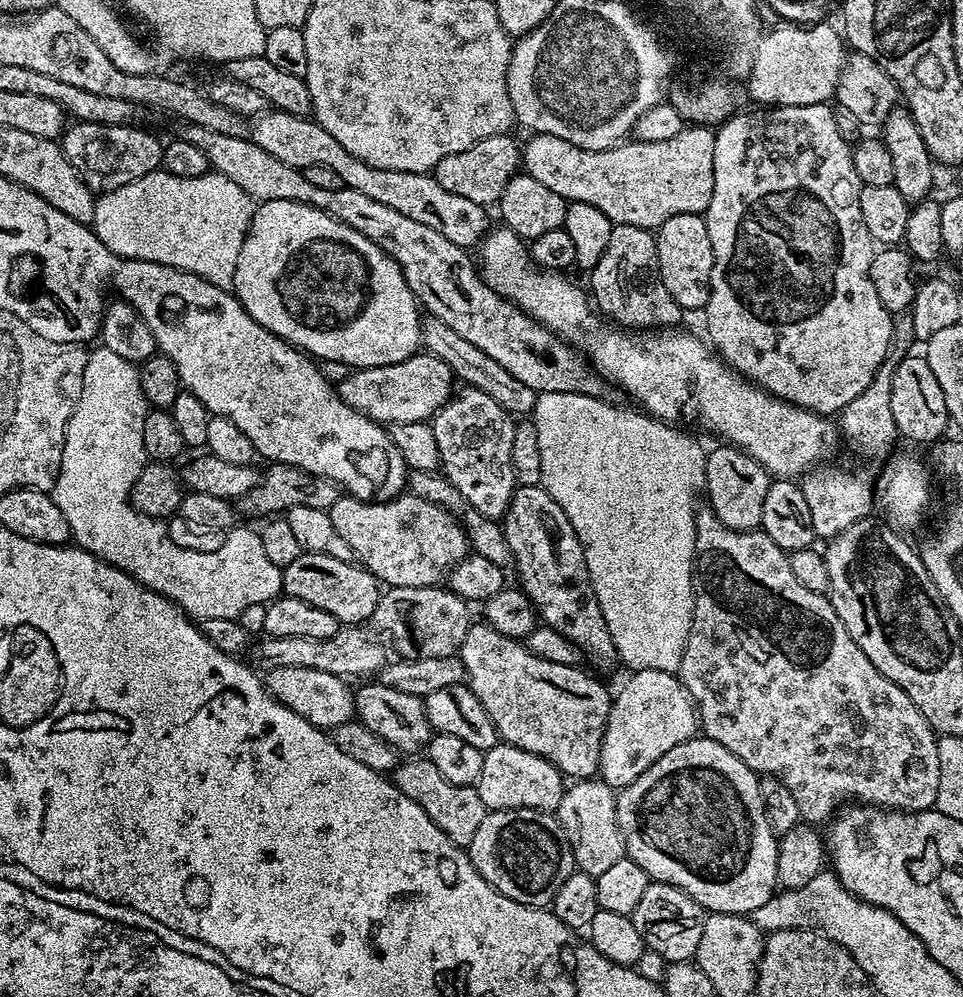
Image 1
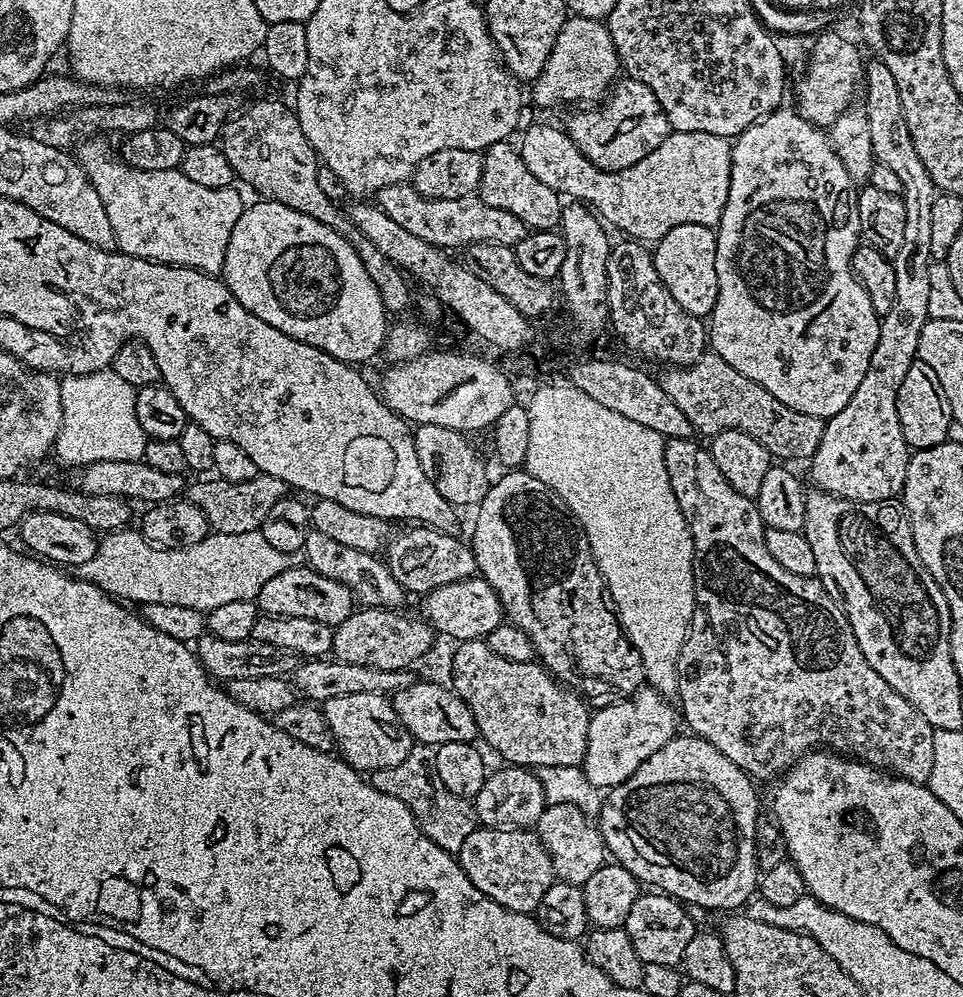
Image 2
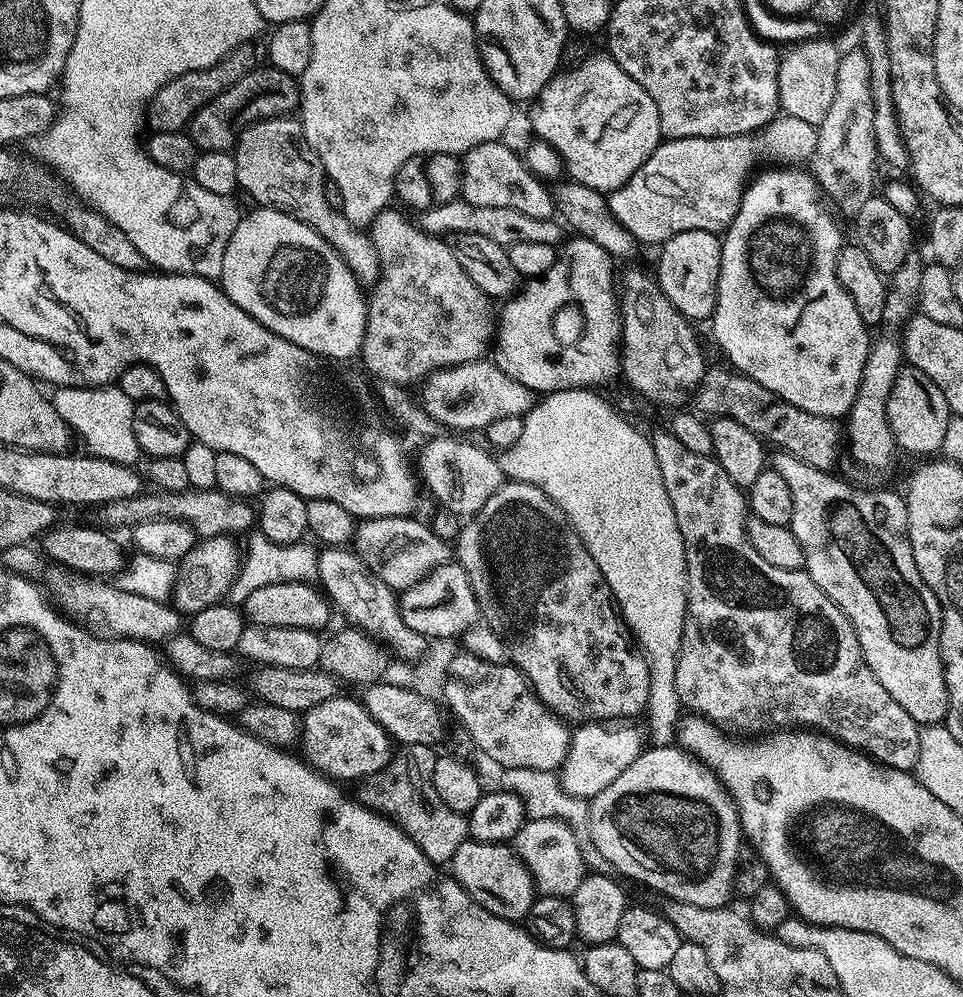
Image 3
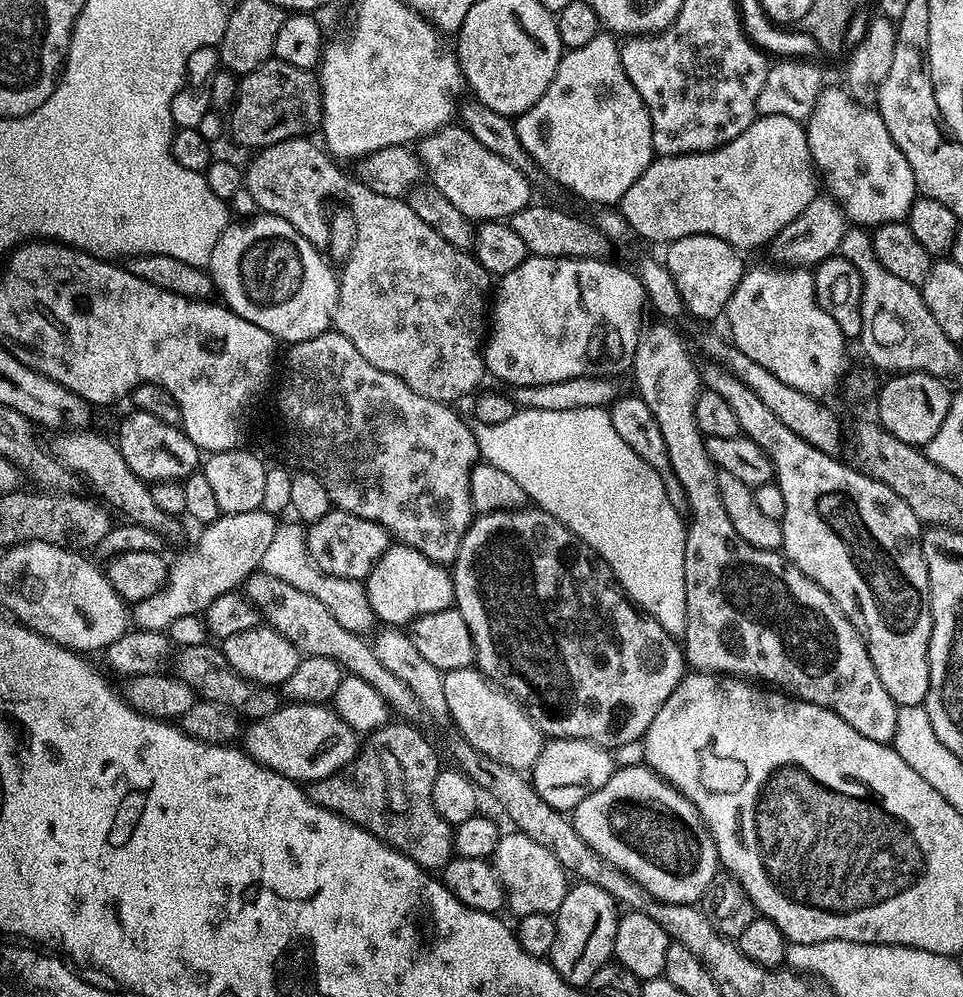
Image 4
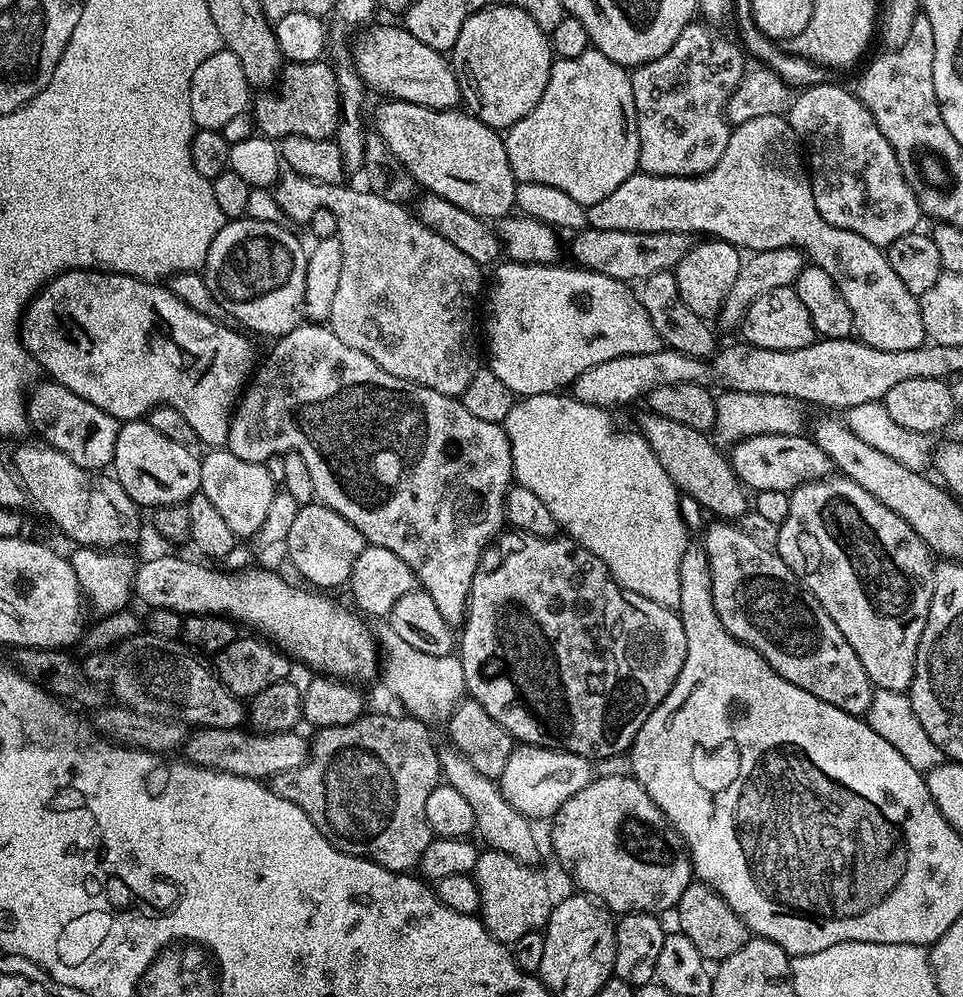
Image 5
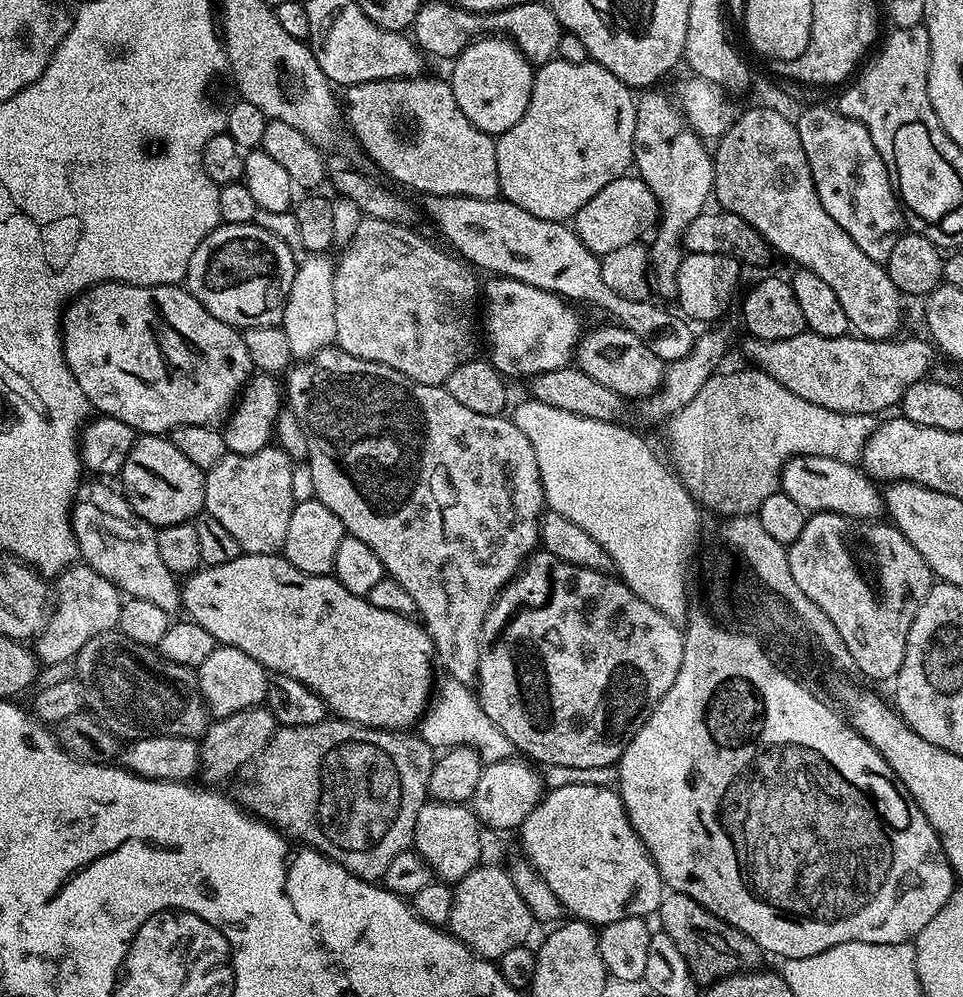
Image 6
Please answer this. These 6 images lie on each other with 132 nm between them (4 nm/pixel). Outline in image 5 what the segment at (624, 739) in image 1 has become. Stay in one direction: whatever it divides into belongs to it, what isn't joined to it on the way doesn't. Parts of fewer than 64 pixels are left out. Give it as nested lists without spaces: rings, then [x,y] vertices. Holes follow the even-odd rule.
[[[520,744],[513,749],[502,774],[498,778],[500,793],[523,816],[533,822],[547,821],[555,816],[574,794],[578,794],[593,779],[592,761],[560,748],[539,748],[533,744]]]

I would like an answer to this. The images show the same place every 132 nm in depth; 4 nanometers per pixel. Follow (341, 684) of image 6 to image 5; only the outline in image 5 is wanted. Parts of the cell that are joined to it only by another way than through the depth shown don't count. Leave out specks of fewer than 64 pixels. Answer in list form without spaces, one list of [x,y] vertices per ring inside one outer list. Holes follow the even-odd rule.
[[[156,556],[145,564],[143,561],[137,567],[134,581],[134,589],[149,604],[149,609],[168,609],[193,616],[226,616],[233,622],[257,628],[260,631],[257,633],[263,634],[271,643],[283,649],[293,661],[301,660],[302,663],[316,668],[312,670],[317,673],[345,682],[372,680],[375,676],[377,679],[378,640],[374,632],[364,625],[365,617],[351,607],[343,608],[323,591],[302,587],[304,588],[283,580],[278,573],[271,572],[268,568],[248,568],[244,573],[219,572],[216,568],[207,568],[204,564],[195,564],[194,561],[183,560],[180,556]]]

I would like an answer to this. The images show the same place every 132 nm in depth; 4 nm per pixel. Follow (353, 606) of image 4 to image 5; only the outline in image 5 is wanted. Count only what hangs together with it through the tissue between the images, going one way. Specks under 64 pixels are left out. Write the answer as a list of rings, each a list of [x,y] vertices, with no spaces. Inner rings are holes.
[[[384,626],[378,632],[378,652],[382,657],[382,680],[384,676],[393,698],[405,708],[401,709],[409,717],[425,722],[443,721],[465,699],[466,689],[459,655],[422,654],[422,650],[414,650],[414,646],[402,642],[401,636],[391,626]]]

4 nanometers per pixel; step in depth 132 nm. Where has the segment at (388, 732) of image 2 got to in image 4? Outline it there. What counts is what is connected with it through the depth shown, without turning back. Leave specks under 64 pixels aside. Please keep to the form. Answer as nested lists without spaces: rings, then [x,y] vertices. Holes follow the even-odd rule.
[[[285,703],[274,714],[261,720],[253,720],[243,729],[242,747],[252,760],[297,782],[324,780],[335,772],[345,771],[359,753],[361,737],[328,704]]]

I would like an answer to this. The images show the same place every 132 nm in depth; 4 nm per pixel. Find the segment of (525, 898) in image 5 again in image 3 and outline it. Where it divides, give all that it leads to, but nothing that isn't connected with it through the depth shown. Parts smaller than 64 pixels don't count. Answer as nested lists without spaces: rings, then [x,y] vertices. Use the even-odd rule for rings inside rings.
[[[554,818],[525,819],[524,825],[516,835],[514,847],[522,863],[528,867],[528,873],[532,875],[532,882],[539,895],[570,898],[584,881],[586,869],[581,850],[575,842],[570,826],[560,820]]]

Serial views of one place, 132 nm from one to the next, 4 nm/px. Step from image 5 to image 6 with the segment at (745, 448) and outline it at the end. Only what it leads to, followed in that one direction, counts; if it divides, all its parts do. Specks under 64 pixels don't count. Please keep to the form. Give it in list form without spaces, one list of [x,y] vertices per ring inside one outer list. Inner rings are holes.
[[[795,456],[793,460],[788,461],[780,472],[779,491],[784,492],[793,502],[798,502],[802,506],[805,514],[814,512],[833,512],[849,516],[855,520],[875,521],[879,512],[885,511],[884,497],[881,489],[870,479],[863,467],[856,464],[847,464],[838,462],[838,458],[826,458],[825,456]]]

